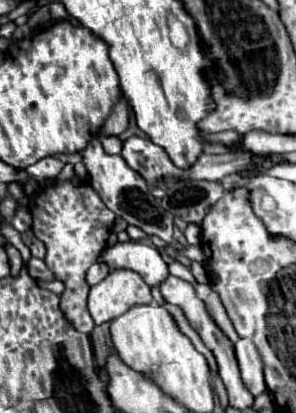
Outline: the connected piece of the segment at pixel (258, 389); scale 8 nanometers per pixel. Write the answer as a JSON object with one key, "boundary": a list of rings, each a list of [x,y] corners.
{"boundary":[[[239,339],[235,343],[235,355],[241,369],[243,385],[251,391],[251,395],[259,395],[267,389],[263,379],[263,361],[259,351],[255,349],[251,339]]]}

